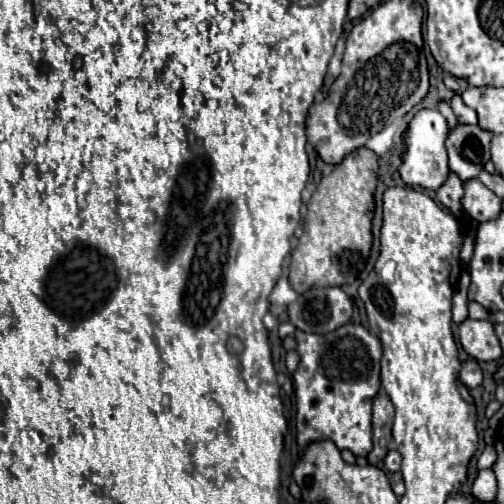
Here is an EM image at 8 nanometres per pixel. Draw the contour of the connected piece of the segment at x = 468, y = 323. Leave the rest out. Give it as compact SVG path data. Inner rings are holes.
M465 319L459 325L459 341L463 349L477 361L499 361L503 357L491 321Z

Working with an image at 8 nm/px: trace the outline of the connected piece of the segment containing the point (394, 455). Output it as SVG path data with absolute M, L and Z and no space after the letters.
M391 449L391 451L387 453L387 457L385 457L385 469L387 469L389 473L397 473L399 467L401 467L401 455L399 455L395 449Z

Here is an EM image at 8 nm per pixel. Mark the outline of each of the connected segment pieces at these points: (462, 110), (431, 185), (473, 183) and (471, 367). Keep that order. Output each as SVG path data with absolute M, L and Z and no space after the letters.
M455 95L453 101L451 101L451 109L453 113L457 115L457 121L461 125L477 125L477 115L473 109L469 109L463 101L461 101L461 95Z
M421 109L413 121L409 123L405 131L405 143L407 143L407 153L403 157L403 165L399 167L401 179L407 185L419 185L423 189L439 189L449 175L447 167L447 151L445 151L445 139L447 139L447 121L437 109Z
M471 179L465 183L463 209L477 223L495 219L495 215L499 215L499 211L503 211L501 203L503 201L491 189L487 189L483 183L479 183L479 179Z
M473 359L465 361L463 367L461 367L461 375L459 375L459 379L461 379L461 383L463 383L467 389L477 389L477 387L481 385L481 381L483 381L481 367L479 367Z

